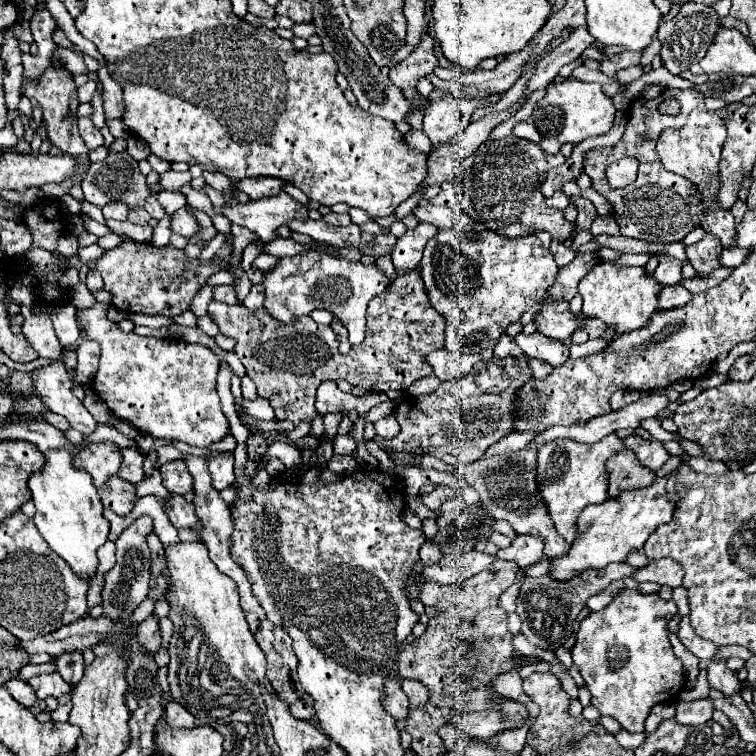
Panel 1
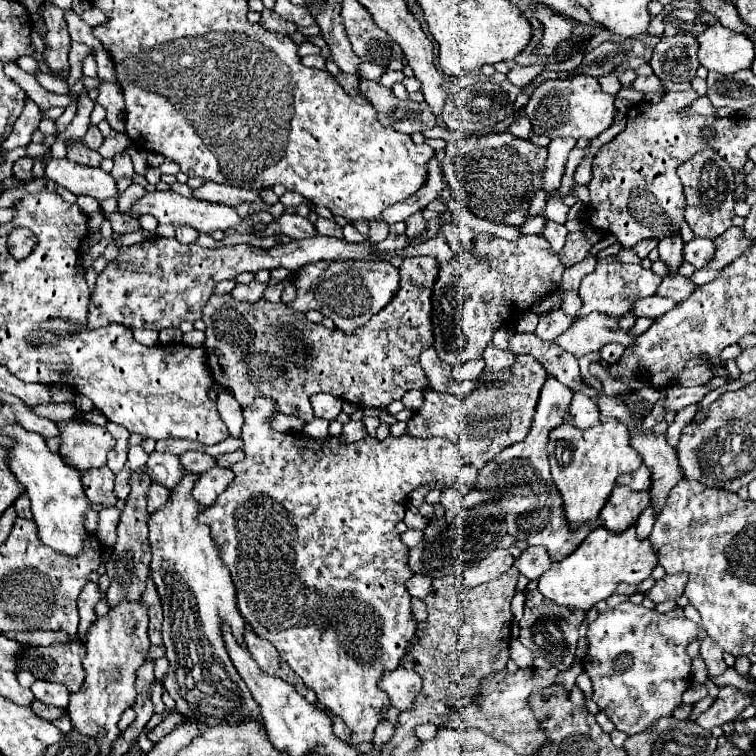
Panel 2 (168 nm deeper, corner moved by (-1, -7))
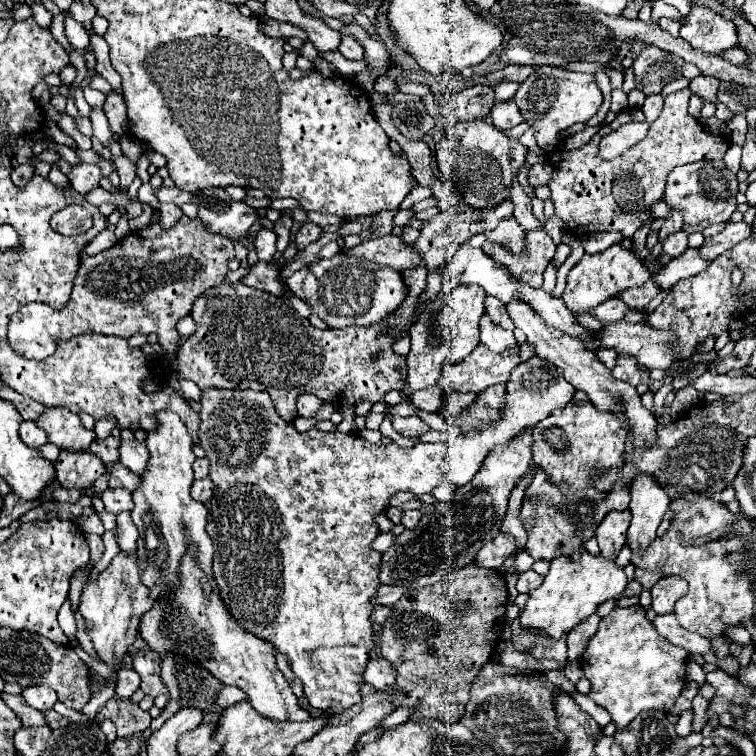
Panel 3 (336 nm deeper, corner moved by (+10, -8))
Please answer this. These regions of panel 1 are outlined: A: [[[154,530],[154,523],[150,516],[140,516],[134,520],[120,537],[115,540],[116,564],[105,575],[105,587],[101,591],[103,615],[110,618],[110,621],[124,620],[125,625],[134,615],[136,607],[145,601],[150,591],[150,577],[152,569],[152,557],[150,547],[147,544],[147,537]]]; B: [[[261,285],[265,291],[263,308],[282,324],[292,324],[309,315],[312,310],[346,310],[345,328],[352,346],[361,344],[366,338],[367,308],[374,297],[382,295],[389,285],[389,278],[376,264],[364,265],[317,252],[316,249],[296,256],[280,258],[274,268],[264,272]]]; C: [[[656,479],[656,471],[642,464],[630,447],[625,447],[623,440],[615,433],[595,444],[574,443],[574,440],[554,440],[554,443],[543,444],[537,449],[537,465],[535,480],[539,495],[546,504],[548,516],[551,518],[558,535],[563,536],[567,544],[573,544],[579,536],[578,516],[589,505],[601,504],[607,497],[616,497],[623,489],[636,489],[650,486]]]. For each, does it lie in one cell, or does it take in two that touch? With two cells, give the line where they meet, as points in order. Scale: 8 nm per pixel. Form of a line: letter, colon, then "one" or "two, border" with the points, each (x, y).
A: one
B: one
C: two, border (625, 448), (614, 453), (604, 463), (608, 496)

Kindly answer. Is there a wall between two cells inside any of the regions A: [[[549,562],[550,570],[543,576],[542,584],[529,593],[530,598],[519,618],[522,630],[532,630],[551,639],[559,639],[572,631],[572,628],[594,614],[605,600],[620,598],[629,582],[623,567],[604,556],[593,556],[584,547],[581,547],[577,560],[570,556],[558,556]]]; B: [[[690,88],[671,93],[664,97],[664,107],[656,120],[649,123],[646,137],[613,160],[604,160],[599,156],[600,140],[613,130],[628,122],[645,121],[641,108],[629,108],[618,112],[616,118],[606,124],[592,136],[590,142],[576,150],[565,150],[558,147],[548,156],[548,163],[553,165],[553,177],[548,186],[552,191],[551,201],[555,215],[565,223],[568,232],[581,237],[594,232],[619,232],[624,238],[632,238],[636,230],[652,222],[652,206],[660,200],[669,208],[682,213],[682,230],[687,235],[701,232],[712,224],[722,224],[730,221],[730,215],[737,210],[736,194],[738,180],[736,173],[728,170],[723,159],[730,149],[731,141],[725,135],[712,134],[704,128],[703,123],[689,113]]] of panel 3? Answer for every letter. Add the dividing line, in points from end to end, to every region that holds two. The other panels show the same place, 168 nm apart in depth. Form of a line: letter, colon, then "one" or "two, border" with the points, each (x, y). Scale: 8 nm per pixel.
A: one
B: two, border (722, 160), (704, 159), (677, 165), (666, 176), (663, 198)

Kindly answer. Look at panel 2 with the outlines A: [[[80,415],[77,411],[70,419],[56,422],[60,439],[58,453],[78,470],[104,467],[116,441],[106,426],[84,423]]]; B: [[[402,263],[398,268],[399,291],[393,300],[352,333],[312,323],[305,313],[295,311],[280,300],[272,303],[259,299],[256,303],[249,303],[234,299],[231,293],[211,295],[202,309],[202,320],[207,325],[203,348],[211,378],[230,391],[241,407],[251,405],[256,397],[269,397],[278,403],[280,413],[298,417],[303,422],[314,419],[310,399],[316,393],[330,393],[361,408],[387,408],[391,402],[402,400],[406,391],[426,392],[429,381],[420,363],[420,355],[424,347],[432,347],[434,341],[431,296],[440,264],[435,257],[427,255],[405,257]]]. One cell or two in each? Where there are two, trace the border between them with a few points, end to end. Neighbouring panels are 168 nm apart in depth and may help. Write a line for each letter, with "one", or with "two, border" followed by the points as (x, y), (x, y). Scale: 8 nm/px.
A: one
B: one

